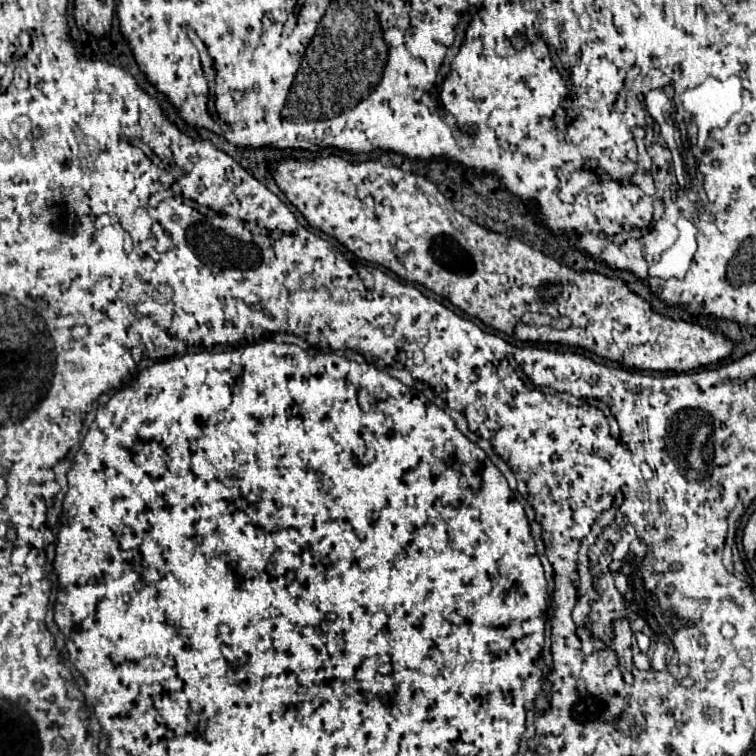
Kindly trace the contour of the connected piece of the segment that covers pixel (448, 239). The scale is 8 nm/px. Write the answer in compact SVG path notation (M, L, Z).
M338 155L306 161L306 159L284 159L272 165L274 179L284 191L288 201L306 217L308 225L322 233L338 239L356 257L392 269L400 279L420 283L436 295L448 299L454 307L470 317L480 319L484 325L516 335L520 315L526 311L548 313L552 317L562 315L570 319L568 329L554 329L550 325L536 327L524 325L524 341L532 343L560 343L566 347L582 347L596 353L602 359L616 361L630 369L644 371L692 371L700 365L710 365L732 353L734 343L720 333L710 333L696 323L674 321L650 309L650 303L628 291L624 281L610 279L600 273L574 271L552 257L520 243L514 237L506 237L488 231L468 217L458 213L450 201L438 191L438 187L420 175L406 173L380 161L352 163Z

